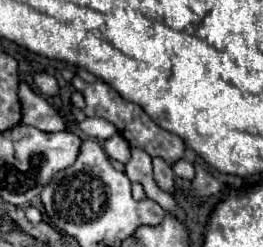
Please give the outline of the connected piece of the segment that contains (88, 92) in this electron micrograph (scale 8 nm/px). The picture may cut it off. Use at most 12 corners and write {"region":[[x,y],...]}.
{"region":[[73,78],[87,116],[101,116],[131,146],[169,164],[183,140],[163,130],[139,104],[107,82]]}

